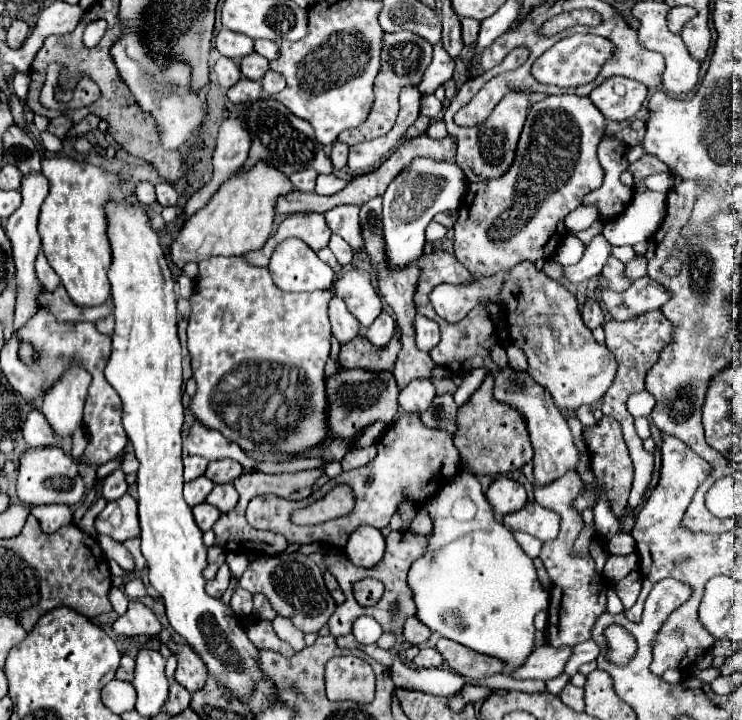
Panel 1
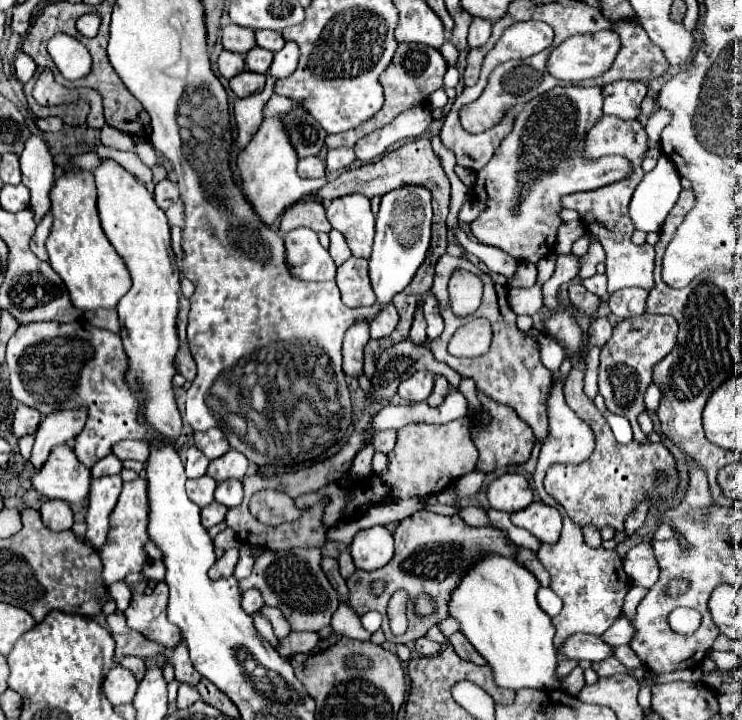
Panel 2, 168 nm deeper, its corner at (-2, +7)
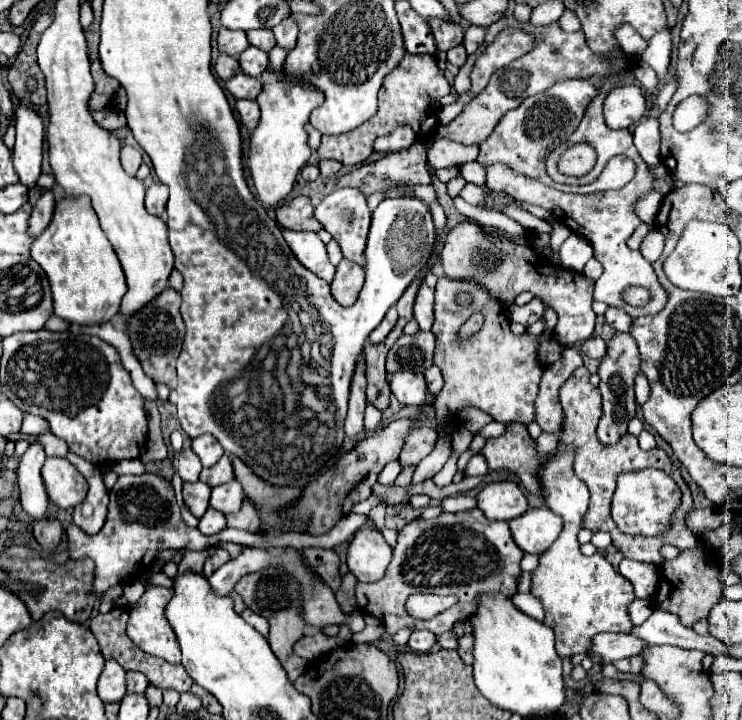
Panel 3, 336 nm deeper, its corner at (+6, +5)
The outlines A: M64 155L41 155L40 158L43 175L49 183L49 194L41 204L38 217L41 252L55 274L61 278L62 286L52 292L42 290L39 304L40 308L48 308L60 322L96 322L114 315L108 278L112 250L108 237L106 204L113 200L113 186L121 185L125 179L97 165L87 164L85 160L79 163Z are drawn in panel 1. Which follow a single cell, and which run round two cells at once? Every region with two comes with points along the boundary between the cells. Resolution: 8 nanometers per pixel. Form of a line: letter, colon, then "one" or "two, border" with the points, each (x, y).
A: two, border (63, 286), (68, 295), (81, 306), (100, 304), (110, 298)

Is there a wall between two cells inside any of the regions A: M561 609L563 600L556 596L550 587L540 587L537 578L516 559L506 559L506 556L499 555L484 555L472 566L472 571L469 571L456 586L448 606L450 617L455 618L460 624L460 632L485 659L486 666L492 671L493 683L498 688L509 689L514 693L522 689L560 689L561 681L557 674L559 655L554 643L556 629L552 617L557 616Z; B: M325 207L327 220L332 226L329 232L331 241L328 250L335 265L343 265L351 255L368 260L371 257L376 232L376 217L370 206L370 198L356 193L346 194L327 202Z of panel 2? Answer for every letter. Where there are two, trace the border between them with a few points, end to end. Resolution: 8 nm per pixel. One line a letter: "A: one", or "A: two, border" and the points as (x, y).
A: two, border (540, 587), (536, 591), (536, 601), (548, 615), (552, 616)
B: two, border (332, 229), (336, 229), (344, 238), (351, 254)

